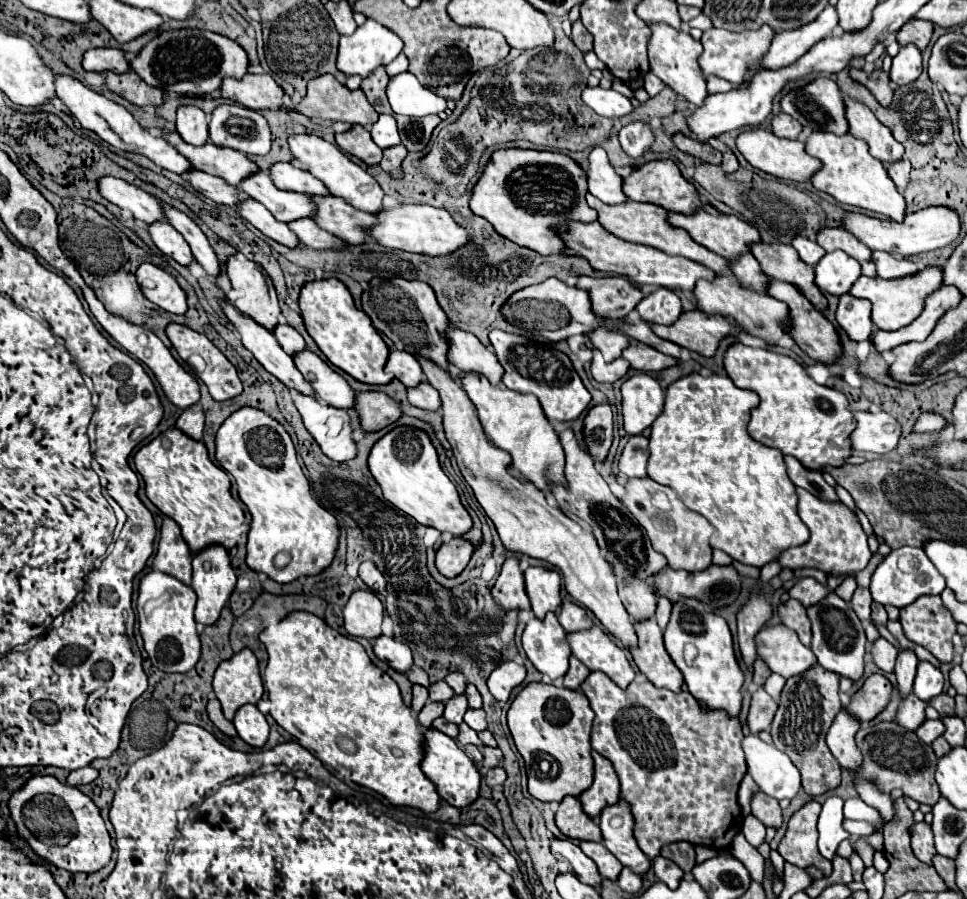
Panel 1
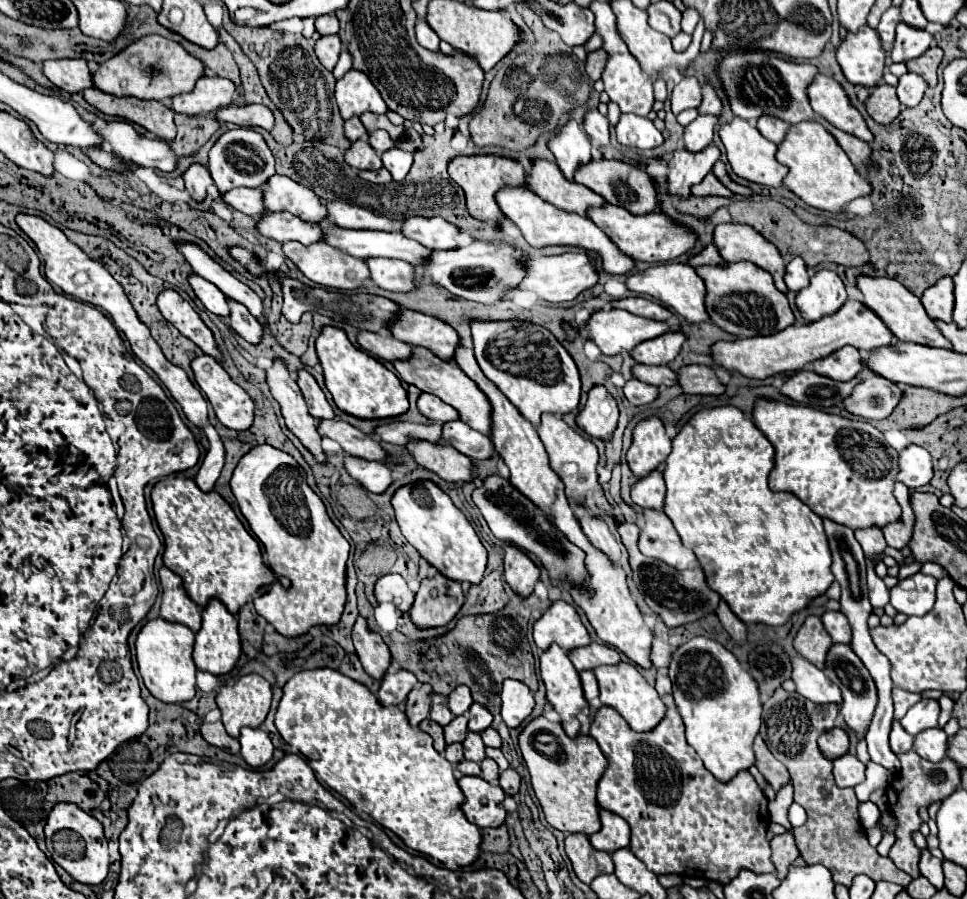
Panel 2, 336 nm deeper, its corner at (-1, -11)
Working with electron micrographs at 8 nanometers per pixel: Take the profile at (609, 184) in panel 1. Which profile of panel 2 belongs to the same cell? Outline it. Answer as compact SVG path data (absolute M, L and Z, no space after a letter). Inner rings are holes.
M569 121L559 131L559 135L549 141L549 149L553 151L557 165L569 181L573 181L577 167L591 161L591 141L575 121Z

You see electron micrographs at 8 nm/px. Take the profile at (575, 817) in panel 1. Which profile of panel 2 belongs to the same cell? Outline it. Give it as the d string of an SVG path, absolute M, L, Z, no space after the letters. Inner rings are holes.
M581 833L567 835L565 837L565 851L573 863L575 875L583 883L591 883L601 873L613 873L611 855L593 849L587 835L581 835Z

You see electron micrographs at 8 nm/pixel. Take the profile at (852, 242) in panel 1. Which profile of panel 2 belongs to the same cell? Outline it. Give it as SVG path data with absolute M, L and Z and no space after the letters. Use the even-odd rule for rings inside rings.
M859 275L857 277L857 287L863 293L867 307L873 309L893 331L893 335L899 341L911 341L911 343L919 343L919 345L927 345L927 347L943 347L943 349L951 349L949 341L941 335L941 331L937 331L935 323L931 321L931 317L927 315L927 311L921 305L921 299L913 293L909 293L899 281L889 279L889 277L871 277L871 275Z

